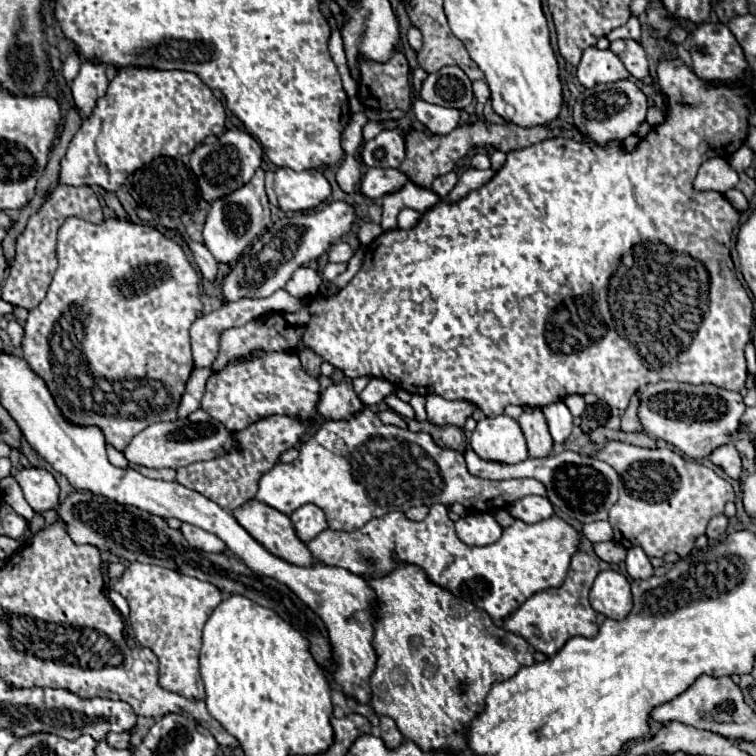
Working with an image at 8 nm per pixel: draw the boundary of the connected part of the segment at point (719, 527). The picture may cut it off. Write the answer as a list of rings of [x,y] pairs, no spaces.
[[[716,515],[716,517],[712,517],[712,521],[708,523],[706,535],[708,535],[710,539],[716,539],[716,537],[720,537],[720,535],[726,531],[726,527],[728,527],[728,517],[726,517],[726,515]]]

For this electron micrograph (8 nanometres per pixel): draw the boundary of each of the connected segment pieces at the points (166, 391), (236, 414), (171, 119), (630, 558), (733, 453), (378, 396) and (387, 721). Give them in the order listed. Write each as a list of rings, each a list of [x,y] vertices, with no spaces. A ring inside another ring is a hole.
[[[80,217],[66,219],[66,223],[58,231],[56,257],[58,257],[58,269],[54,273],[50,289],[48,289],[44,301],[36,309],[32,309],[26,319],[24,339],[22,339],[22,357],[28,363],[28,367],[38,377],[44,379],[48,391],[52,393],[52,397],[56,401],[56,407],[60,409],[60,413],[66,421],[80,425],[80,427],[90,427],[90,425],[98,427],[104,433],[106,443],[112,445],[114,449],[122,451],[128,445],[128,441],[134,435],[138,435],[142,429],[146,429],[148,425],[158,423],[158,421],[176,421],[176,409],[178,409],[180,397],[184,393],[184,385],[190,377],[190,371],[194,369],[188,329],[202,313],[198,275],[192,269],[192,265],[188,263],[180,245],[176,241],[164,237],[164,233],[158,227],[142,225],[142,223],[128,223],[128,221],[120,221],[120,219],[106,219],[104,223],[94,225],[94,227],[92,227],[92,223],[88,223]],[[90,377],[92,377],[92,381],[106,381],[106,383],[74,383],[74,381],[90,381]]]
[[[252,351],[252,357],[242,357],[228,363],[222,371],[212,373],[206,383],[206,395],[202,409],[218,419],[226,429],[240,431],[250,423],[268,417],[272,413],[296,417],[300,421],[314,421],[320,397],[320,383],[308,375],[296,353],[276,351]]]
[[[124,69],[124,73],[116,73],[114,81],[110,83],[106,95],[96,103],[94,113],[82,123],[80,131],[76,133],[76,137],[72,139],[68,153],[64,155],[62,163],[60,163],[60,183],[62,185],[70,185],[70,187],[82,187],[82,185],[98,185],[104,187],[106,191],[116,191],[130,173],[134,173],[136,169],[140,169],[142,165],[146,165],[148,161],[152,161],[158,155],[168,155],[168,157],[176,157],[176,155],[188,155],[190,151],[194,151],[196,145],[202,143],[204,137],[208,135],[220,135],[224,131],[224,121],[226,121],[226,113],[224,107],[220,105],[220,101],[210,93],[208,85],[204,85],[204,81],[196,75],[196,73],[188,73],[188,71],[156,71],[156,69]]]
[[[640,547],[628,549],[628,555],[626,555],[626,571],[628,571],[628,575],[632,579],[648,579],[648,577],[652,577],[650,559],[646,557],[646,553]]]
[[[732,443],[722,445],[720,449],[714,449],[710,455],[710,461],[724,469],[724,473],[732,479],[740,479],[742,477],[742,461],[740,461],[740,453],[736,451],[736,447]]]
[[[370,379],[368,387],[358,395],[358,399],[364,403],[364,405],[378,405],[388,393],[392,393],[392,383],[390,381],[384,381],[384,379]]]
[[[380,717],[380,739],[388,749],[396,749],[402,745],[402,735],[390,717]]]

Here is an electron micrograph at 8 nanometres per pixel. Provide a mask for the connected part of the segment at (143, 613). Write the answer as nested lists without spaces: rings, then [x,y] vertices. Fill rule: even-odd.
[[[130,563],[114,589],[130,603],[130,627],[142,647],[148,647],[160,661],[160,685],[184,697],[202,699],[204,683],[200,677],[200,643],[202,627],[216,605],[222,601],[220,591],[206,581],[164,569],[158,565]]]

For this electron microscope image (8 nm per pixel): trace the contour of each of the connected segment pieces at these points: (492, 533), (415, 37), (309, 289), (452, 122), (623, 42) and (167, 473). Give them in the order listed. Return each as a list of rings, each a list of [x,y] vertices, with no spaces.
[[[474,513],[456,521],[456,535],[466,545],[490,545],[502,535],[502,527],[488,513]]]
[[[410,25],[406,39],[408,39],[412,51],[414,51],[414,53],[420,53],[420,47],[422,47],[422,33],[420,33],[420,29],[418,29],[416,25]]]
[[[304,267],[292,275],[292,279],[288,281],[288,285],[284,289],[294,297],[310,297],[310,295],[318,293],[320,281],[322,281],[322,277],[318,275],[318,271]]]
[[[416,99],[412,103],[412,111],[414,111],[416,119],[436,135],[450,133],[452,129],[458,127],[458,121],[460,121],[460,111],[458,109],[432,105],[432,103],[426,103],[422,99]]]
[[[620,39],[610,43],[610,51],[620,57],[620,61],[626,65],[626,69],[640,81],[652,83],[648,73],[648,61],[644,55],[644,49],[634,39]]]
[[[140,467],[138,471],[144,473],[146,477],[152,477],[152,479],[162,479],[162,481],[174,481],[176,479],[174,469],[144,469],[144,467]]]

